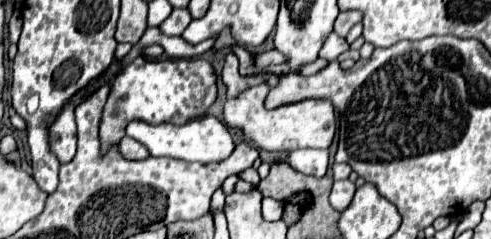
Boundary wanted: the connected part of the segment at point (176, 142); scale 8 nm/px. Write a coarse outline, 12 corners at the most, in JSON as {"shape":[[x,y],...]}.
{"shape":[[214,116],[184,126],[134,120],[152,156],[222,162],[234,140]]}

